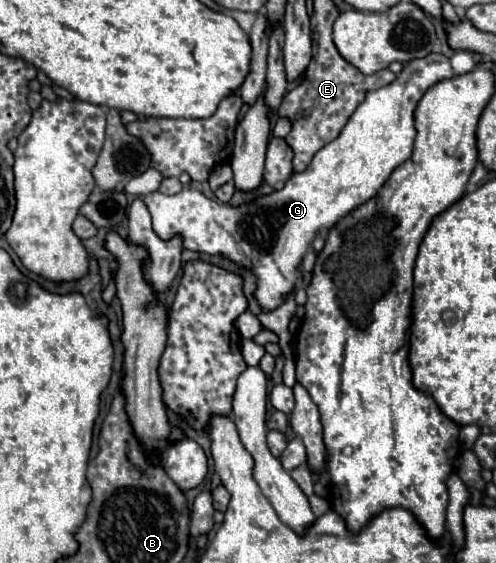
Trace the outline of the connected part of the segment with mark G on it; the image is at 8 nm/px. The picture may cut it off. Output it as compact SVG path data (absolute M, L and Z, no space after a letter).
M429 54L427 58L411 60L395 82L367 92L341 134L313 156L305 172L295 172L283 190L259 196L251 204L233 208L209 200L199 190L191 188L183 188L173 196L161 192L143 196L143 202L153 216L153 230L163 240L181 234L185 248L223 254L253 270L259 280L255 296L261 308L265 312L277 308L295 288L301 260L321 226L331 228L343 214L373 198L393 168L411 156L417 134L413 114L419 100L433 84L453 76L453 68L443 54Z

